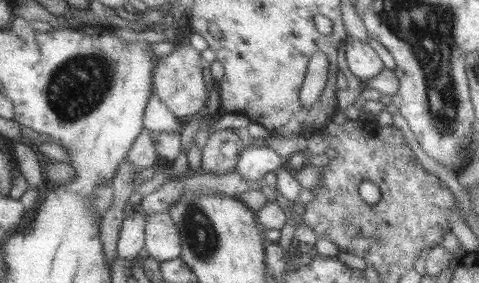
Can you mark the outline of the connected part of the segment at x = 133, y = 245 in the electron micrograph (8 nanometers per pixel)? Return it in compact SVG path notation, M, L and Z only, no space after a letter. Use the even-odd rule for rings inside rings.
M133 212L125 220L119 242L119 256L127 259L139 258L142 250L147 248L147 224L150 216Z

